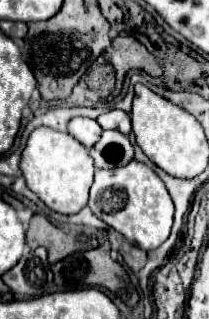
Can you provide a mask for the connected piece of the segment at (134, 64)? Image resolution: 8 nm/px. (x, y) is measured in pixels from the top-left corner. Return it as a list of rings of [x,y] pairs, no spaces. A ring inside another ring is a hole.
[[[121,32],[113,40],[111,48],[105,50],[105,60],[117,70],[117,84],[123,84],[125,72],[133,68],[145,70],[151,76],[161,76],[161,66],[155,62],[153,54],[149,54],[141,44],[137,44],[137,40],[131,38],[127,32]]]

